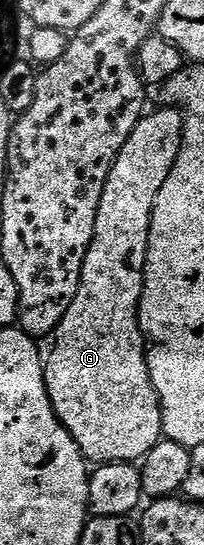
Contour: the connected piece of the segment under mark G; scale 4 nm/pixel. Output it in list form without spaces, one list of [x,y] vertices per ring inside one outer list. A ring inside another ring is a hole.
[[[162,105],[159,108],[159,111],[152,112],[153,110],[151,110],[149,113],[143,114],[142,119],[136,125],[136,129],[132,129],[128,141],[124,141],[124,145],[112,165],[110,176],[104,185],[104,193],[100,197],[100,209],[96,213],[94,236],[90,242],[88,253],[83,259],[82,276],[80,277],[78,292],[71,303],[71,307],[64,313],[63,319],[60,321],[58,327],[55,328],[52,334],[54,348],[51,349],[50,355],[48,351],[44,359],[46,388],[48,389],[48,397],[52,401],[52,409],[56,413],[59,421],[66,426],[66,432],[74,438],[76,445],[82,450],[82,458],[94,465],[101,465],[103,463],[137,464],[139,461],[145,459],[146,454],[164,438],[162,433],[162,406],[158,403],[158,394],[152,385],[152,377],[148,373],[146,349],[142,337],[142,330],[138,324],[138,306],[140,305],[142,286],[144,285],[144,277],[146,276],[146,254],[148,253],[148,241],[150,240],[152,209],[154,208],[154,202],[160,193],[160,189],[164,189],[164,181],[168,181],[168,173],[172,173],[172,165],[182,148],[184,115],[177,107]]]

